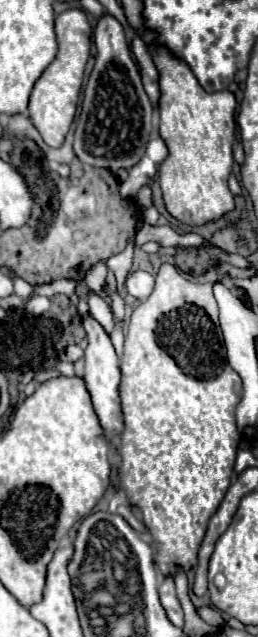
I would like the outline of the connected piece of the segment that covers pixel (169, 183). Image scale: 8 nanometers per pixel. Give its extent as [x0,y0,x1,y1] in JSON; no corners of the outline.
[144,32,236,226]

